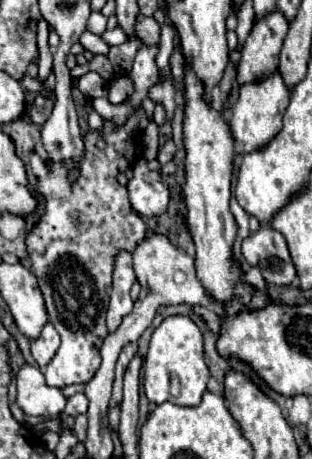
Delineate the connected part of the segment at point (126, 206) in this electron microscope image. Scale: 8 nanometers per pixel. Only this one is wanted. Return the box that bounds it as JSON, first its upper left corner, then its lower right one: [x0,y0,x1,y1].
[27,107,149,389]

